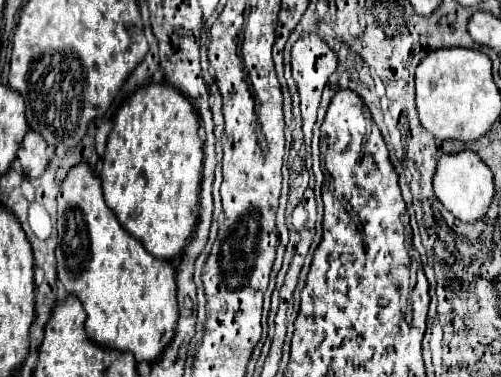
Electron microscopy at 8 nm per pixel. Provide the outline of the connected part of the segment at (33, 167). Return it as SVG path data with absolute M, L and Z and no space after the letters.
M28 129L28 133L24 135L24 141L18 149L18 161L32 179L42 175L42 171L46 169L46 163L48 163L46 147L48 147L46 141L34 129Z

